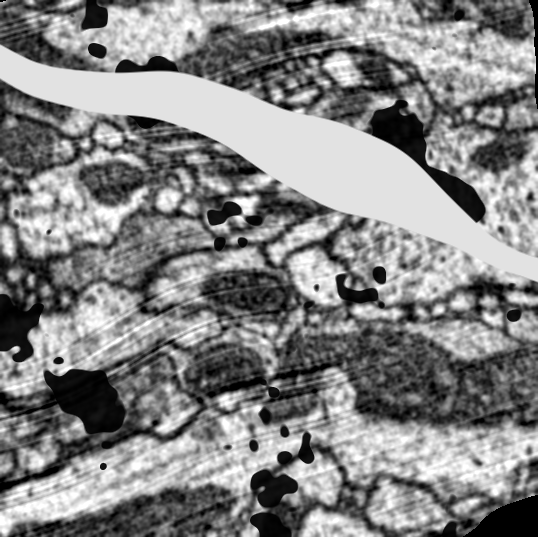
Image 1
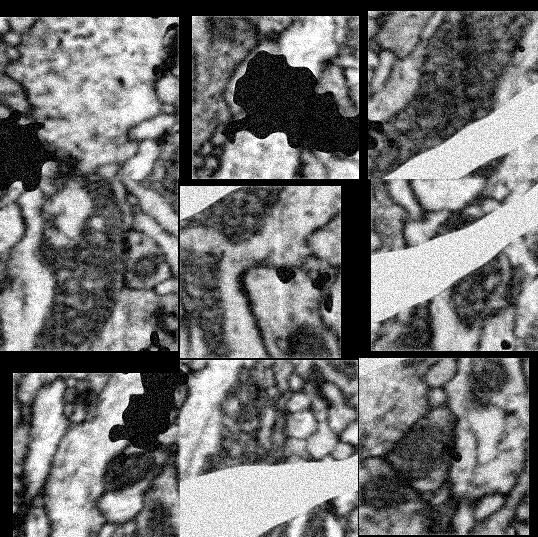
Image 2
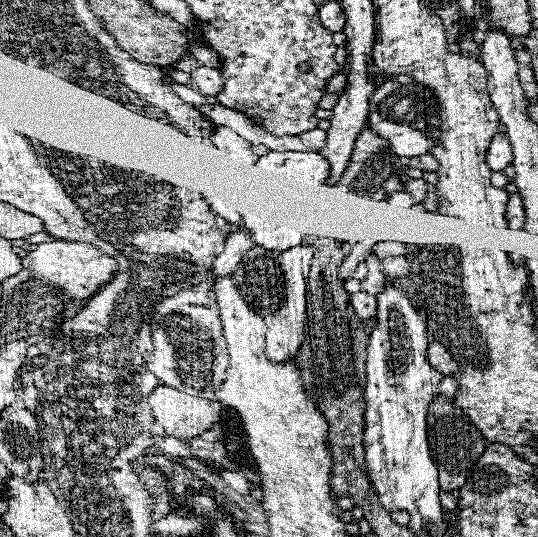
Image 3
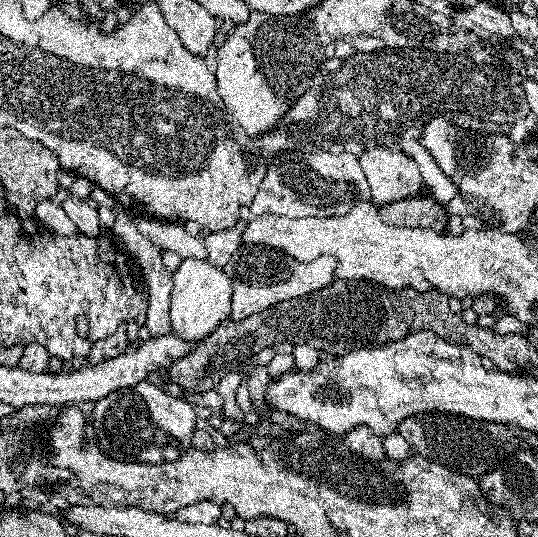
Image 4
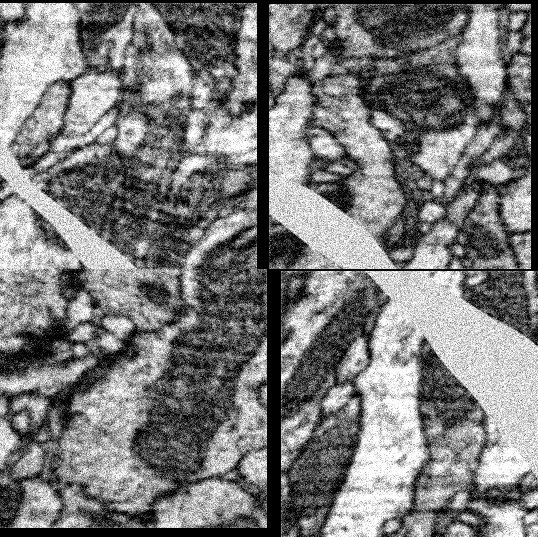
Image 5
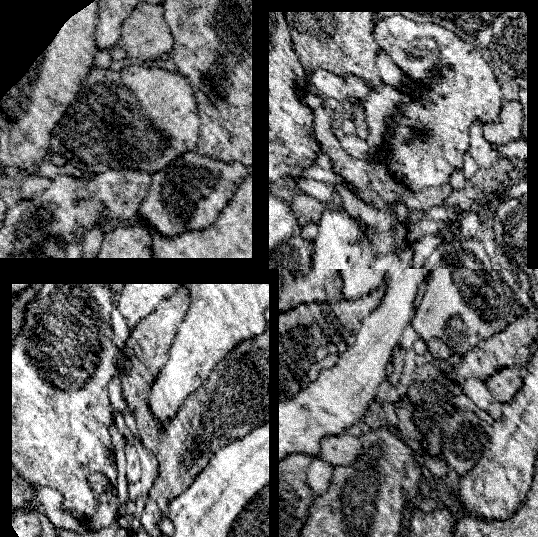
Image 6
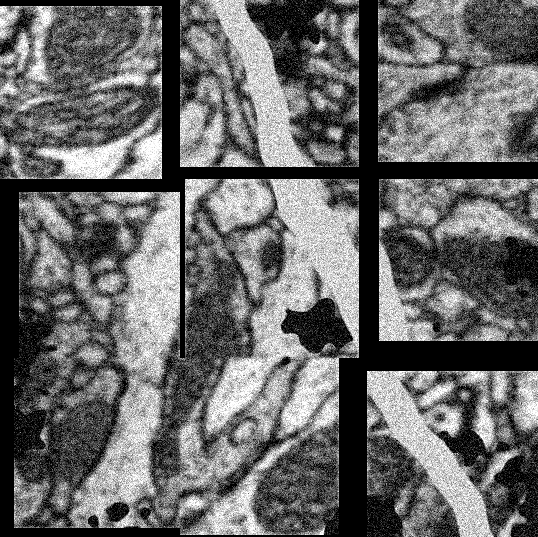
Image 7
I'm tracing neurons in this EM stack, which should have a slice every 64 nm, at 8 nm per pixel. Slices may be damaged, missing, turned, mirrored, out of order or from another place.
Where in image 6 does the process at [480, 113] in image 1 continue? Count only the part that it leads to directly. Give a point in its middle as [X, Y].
[484, 156]

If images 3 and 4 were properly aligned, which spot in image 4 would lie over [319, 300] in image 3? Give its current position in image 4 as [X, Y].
[300, 314]

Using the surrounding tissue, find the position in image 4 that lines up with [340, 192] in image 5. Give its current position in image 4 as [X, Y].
[251, 512]

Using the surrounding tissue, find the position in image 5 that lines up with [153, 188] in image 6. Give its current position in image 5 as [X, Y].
[134, 13]

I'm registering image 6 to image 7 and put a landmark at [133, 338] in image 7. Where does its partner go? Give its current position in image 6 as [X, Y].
[335, 414]

